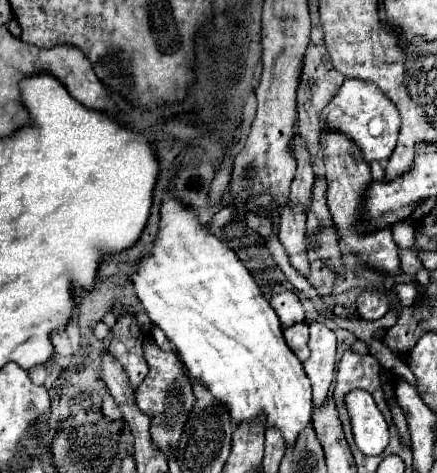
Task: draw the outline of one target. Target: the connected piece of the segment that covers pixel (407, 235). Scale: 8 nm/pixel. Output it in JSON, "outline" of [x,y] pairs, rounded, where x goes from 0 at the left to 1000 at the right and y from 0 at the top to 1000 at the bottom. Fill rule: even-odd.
{"outline":[[[936,467],[904,471],[895,488],[899,488],[899,505],[913,518],[913,526],[950,526],[950,480]]]}

